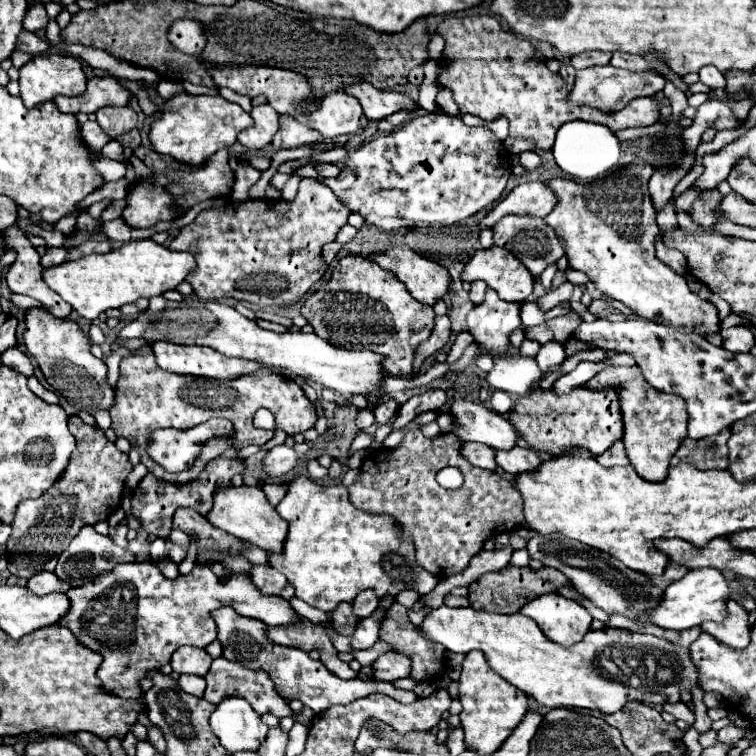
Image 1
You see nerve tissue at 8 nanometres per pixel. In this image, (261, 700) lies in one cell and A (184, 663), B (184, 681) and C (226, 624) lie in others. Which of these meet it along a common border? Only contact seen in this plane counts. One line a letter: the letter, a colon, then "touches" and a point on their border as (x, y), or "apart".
A: touches (209, 669)
B: touches (204, 688)
C: touches (260, 671)

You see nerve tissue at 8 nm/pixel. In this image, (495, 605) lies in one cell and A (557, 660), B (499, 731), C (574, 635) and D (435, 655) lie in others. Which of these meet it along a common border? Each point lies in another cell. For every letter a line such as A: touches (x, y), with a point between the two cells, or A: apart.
A: touches (492, 612)
B: apart
C: touches (537, 597)
D: apart

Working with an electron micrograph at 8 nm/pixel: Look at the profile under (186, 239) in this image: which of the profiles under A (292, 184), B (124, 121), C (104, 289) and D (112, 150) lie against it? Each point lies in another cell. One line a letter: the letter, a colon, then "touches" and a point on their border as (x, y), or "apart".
A: touches (295, 195)
B: apart
C: touches (187, 252)
D: apart

